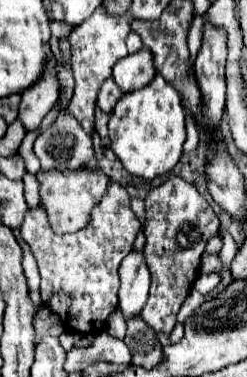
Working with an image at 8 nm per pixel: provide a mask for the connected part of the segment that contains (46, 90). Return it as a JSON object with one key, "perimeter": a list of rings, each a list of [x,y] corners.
{"perimeter":[[[51,55],[45,63],[45,69],[37,83],[23,91],[19,119],[23,121],[25,129],[37,129],[41,119],[51,111],[59,97],[59,83],[57,83],[57,59]]]}

